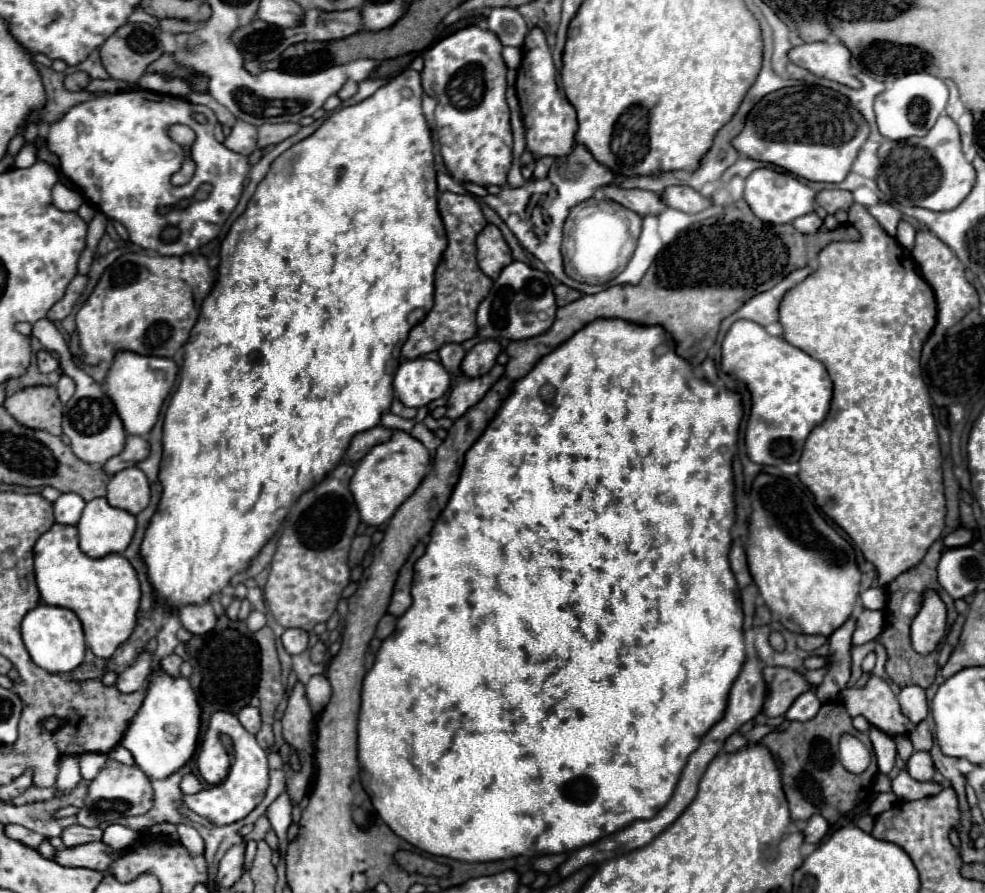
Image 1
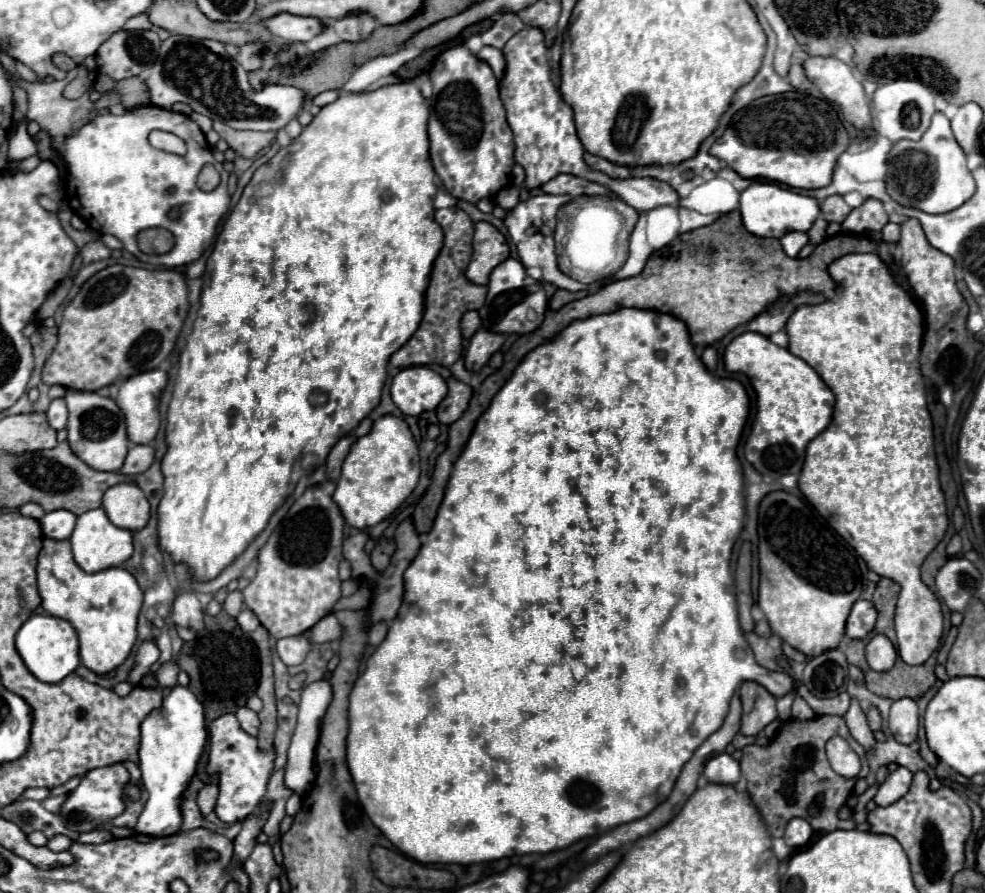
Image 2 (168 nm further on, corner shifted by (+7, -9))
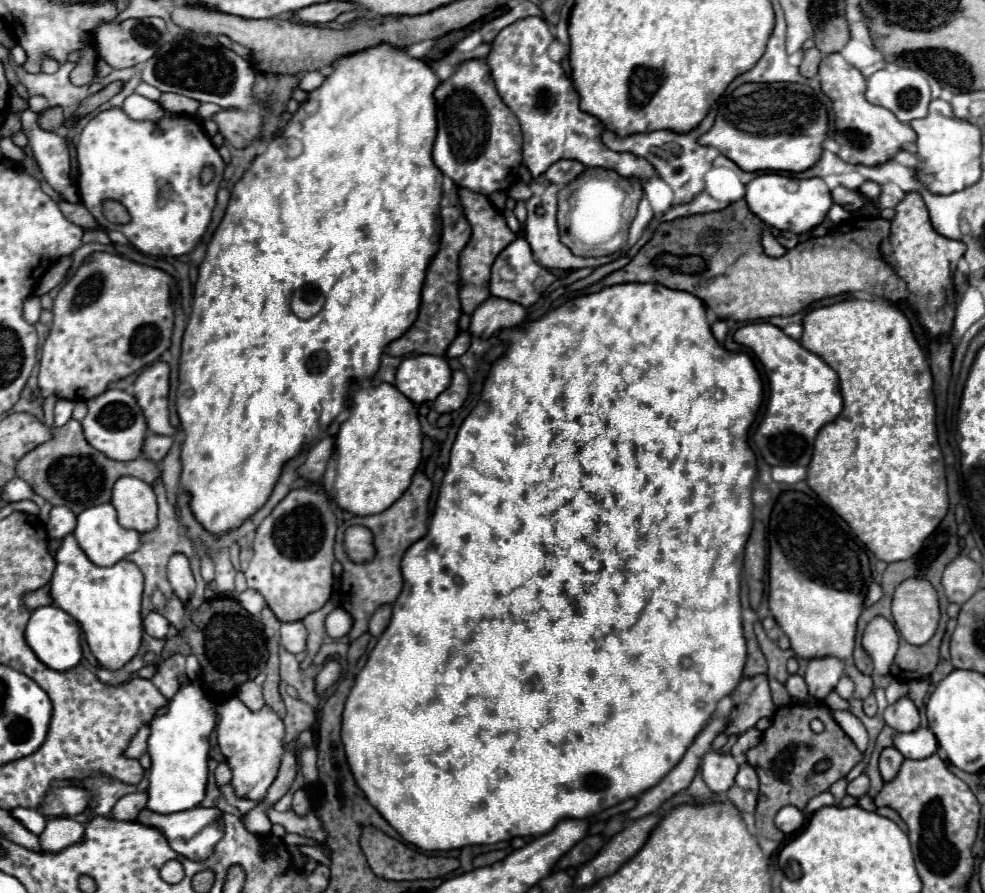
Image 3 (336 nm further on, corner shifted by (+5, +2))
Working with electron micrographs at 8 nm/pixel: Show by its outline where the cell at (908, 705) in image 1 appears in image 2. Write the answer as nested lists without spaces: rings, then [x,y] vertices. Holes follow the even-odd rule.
[[[905,697],[905,699],[893,701],[891,713],[889,713],[889,729],[899,743],[905,743],[905,745],[915,743],[917,729],[919,729],[919,711],[913,699]]]

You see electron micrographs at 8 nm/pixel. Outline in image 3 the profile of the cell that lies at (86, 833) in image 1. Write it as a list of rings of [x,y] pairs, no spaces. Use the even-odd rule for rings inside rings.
[[[145,792],[127,794],[127,796],[123,796],[123,798],[115,804],[111,816],[117,818],[117,820],[135,820],[135,816],[147,806],[147,798],[149,798],[149,796],[147,796]]]

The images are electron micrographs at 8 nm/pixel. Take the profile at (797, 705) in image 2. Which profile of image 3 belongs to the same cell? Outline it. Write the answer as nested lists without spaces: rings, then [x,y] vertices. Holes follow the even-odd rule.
[[[791,674],[789,678],[787,678],[787,682],[785,682],[785,688],[787,688],[787,692],[793,696],[793,698],[797,698],[797,700],[805,700],[809,694],[807,694],[807,684],[805,684],[805,680],[799,676],[799,674]]]

